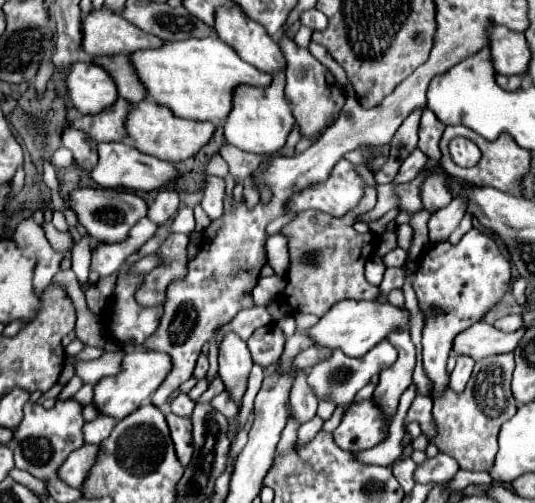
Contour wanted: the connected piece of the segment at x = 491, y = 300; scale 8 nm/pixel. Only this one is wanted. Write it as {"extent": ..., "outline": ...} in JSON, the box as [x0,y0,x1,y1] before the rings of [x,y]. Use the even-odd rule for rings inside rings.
{"extent":[412,229,512,397],"outline":[[[470,229],[458,245],[430,245],[422,253],[420,267],[412,283],[418,297],[418,305],[432,307],[432,303],[440,303],[440,307],[448,307],[448,315],[444,315],[444,319],[432,319],[432,323],[424,327],[422,337],[424,371],[432,381],[432,397],[440,397],[448,389],[450,373],[446,371],[446,359],[450,355],[454,335],[480,321],[486,311],[492,309],[496,301],[510,289],[510,279],[512,273],[508,259],[500,253],[494,239],[490,239],[478,229]]]}

